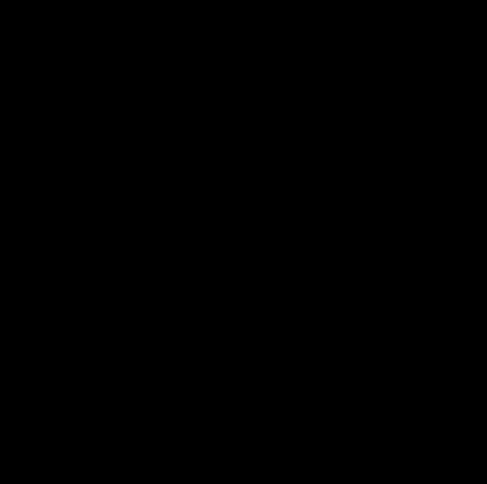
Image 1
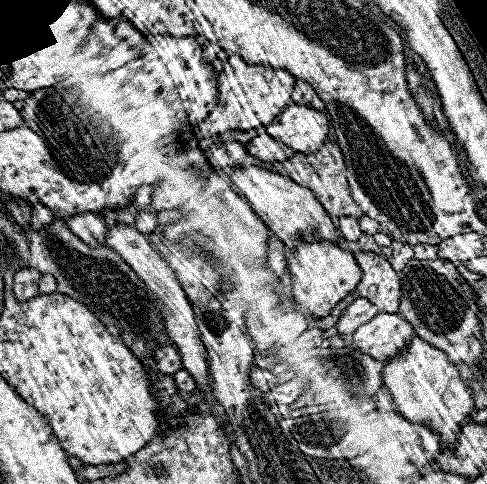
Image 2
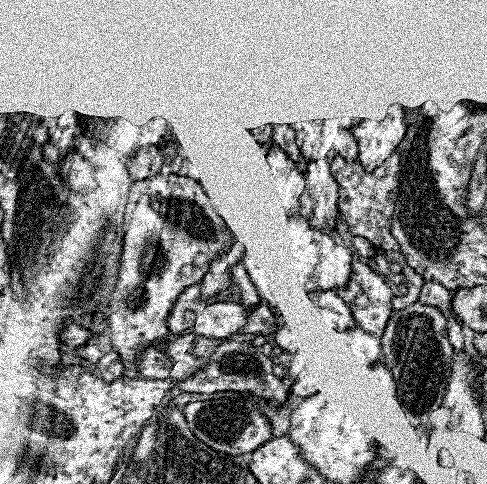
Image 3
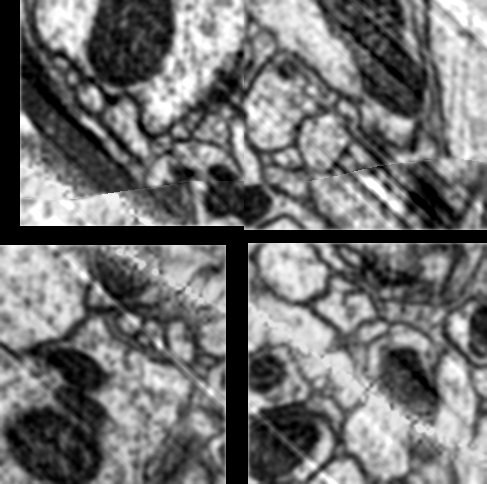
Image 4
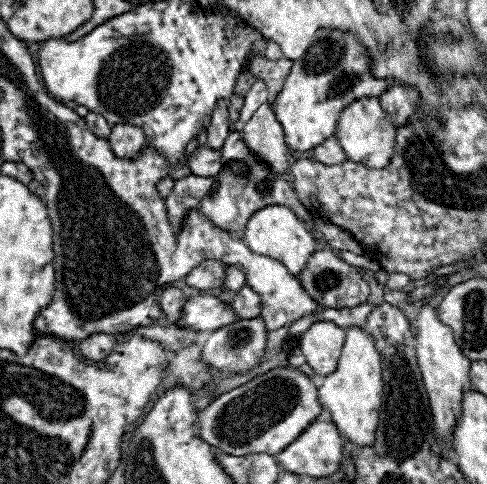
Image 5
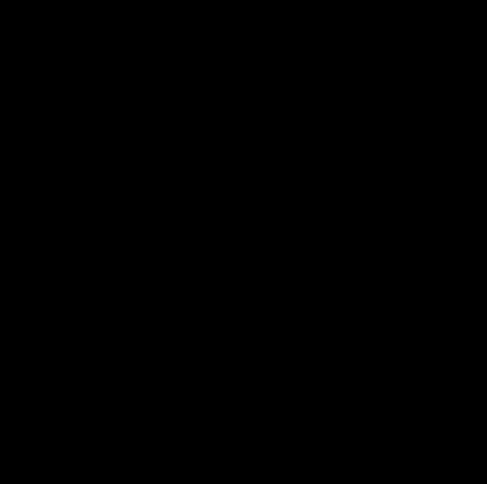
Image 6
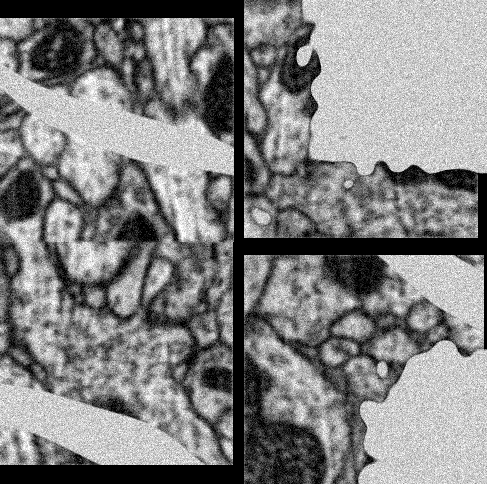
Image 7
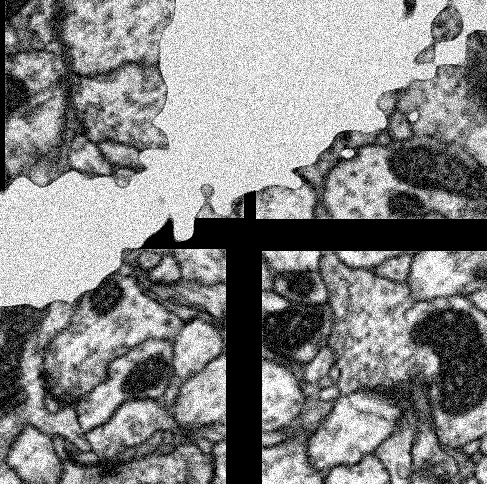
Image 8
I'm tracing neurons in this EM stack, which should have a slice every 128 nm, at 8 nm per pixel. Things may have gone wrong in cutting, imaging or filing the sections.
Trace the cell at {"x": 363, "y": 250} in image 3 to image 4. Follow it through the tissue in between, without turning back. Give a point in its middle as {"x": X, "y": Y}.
{"x": 355, "y": 260}

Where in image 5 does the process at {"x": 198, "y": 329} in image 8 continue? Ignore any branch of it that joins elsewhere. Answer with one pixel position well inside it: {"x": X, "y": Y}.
{"x": 323, "y": 344}

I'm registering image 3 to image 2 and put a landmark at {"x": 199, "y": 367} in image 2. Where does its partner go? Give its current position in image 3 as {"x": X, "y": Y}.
{"x": 101, "y": 346}

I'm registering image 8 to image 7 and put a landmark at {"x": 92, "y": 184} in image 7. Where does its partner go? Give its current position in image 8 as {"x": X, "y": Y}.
{"x": 177, "y": 428}

